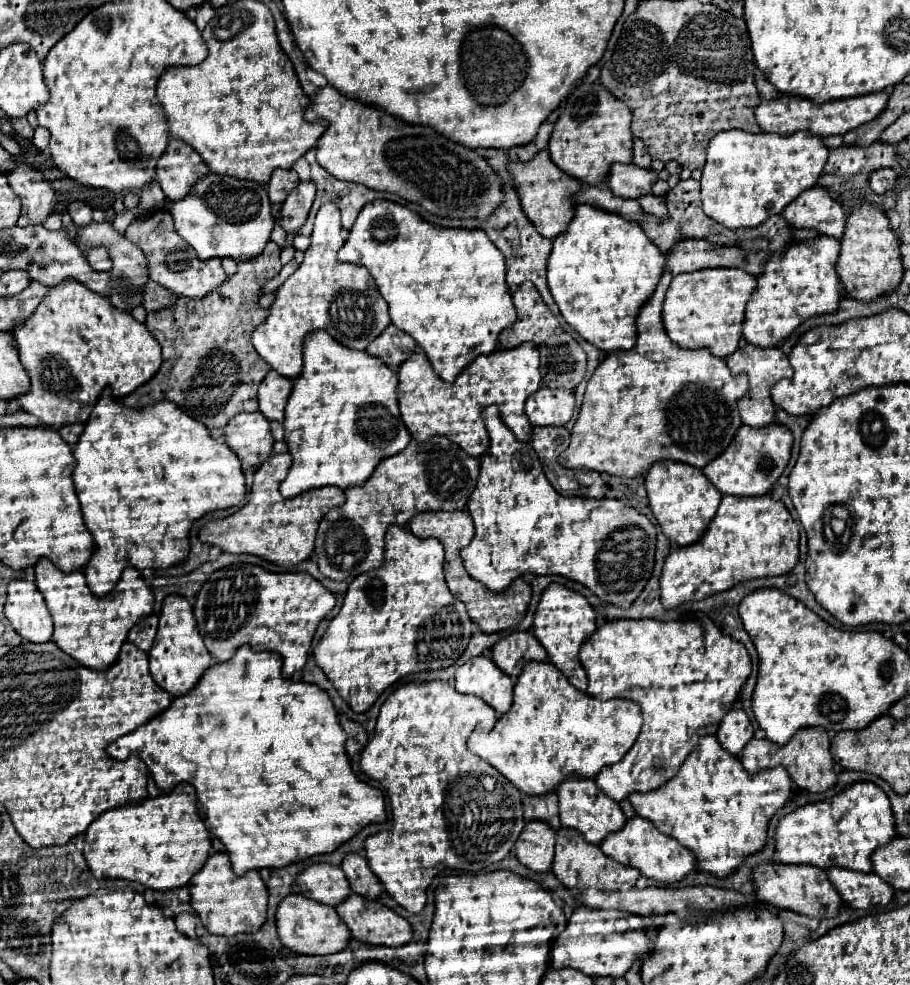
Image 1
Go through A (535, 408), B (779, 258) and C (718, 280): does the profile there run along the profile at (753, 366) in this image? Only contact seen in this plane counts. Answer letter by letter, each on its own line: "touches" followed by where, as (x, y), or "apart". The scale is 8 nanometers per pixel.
A: apart
B: touches (761, 346)
C: touches (732, 353)

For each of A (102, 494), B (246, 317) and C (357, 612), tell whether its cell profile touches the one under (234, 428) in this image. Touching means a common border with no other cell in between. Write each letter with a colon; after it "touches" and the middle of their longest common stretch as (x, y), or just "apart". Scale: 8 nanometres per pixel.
A: touches (234, 452)
B: touches (239, 413)
C: apart

